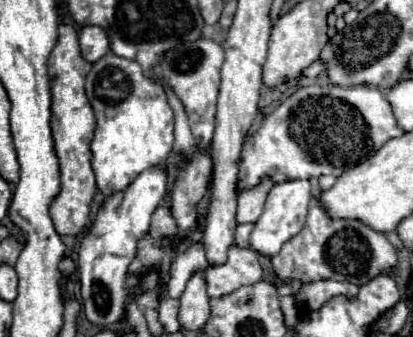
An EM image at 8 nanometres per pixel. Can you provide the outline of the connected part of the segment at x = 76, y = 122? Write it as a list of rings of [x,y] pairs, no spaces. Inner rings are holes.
[[[60,21],[60,37],[48,61],[48,73],[52,79],[52,137],[54,149],[60,161],[60,177],[62,177],[62,191],[50,205],[50,215],[60,235],[78,235],[90,219],[90,203],[96,193],[96,181],[90,167],[92,153],[90,141],[94,137],[94,111],[88,105],[84,93],[84,81],[92,65],[82,59],[78,47],[78,35],[70,25]]]

